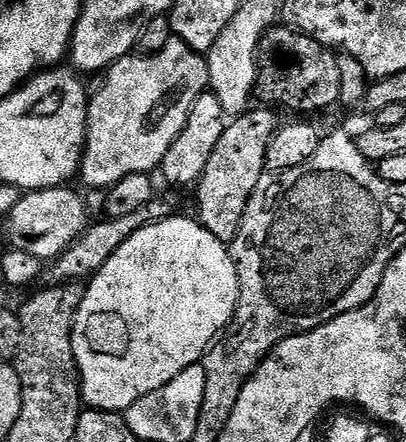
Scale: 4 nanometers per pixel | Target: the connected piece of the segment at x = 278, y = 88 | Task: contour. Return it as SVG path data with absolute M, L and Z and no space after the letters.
M277 24L273 26L271 30L267 30L267 32L262 36L262 40L256 49L256 83L254 94L257 99L261 98L261 100L264 101L261 103L271 104L276 108L285 106L288 110L297 110L297 112L300 113L297 115L300 116L312 116L308 114L316 114L319 110L328 110L332 105L335 107L340 101L340 89L338 88L338 57L331 49L329 49L329 47L324 45L321 39L314 38L310 34L302 34L299 30L289 28L287 25Z

